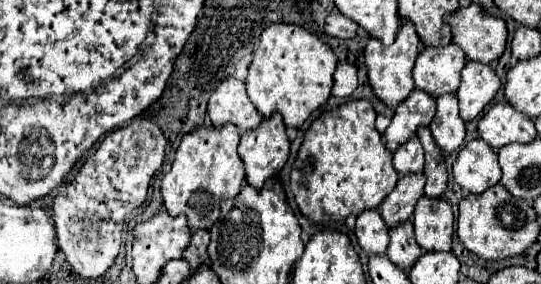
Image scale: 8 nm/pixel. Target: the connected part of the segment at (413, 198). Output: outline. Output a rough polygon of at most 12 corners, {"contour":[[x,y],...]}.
{"contour":[[422,173],[400,177],[378,207],[388,229],[412,217]]}

